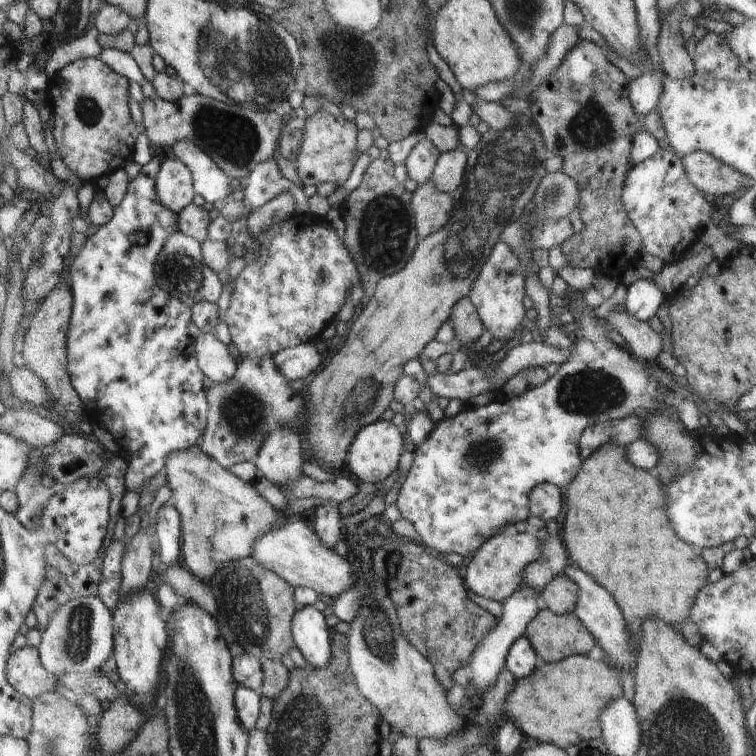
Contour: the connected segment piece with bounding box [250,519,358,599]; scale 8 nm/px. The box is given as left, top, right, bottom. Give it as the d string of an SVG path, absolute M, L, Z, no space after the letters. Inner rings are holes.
M290 519L269 532L263 533L253 545L250 556L261 568L274 572L290 587L303 587L314 590L323 599L335 598L348 591L355 584L358 574L351 568L352 558L340 557L334 549L320 543L311 526L304 521Z

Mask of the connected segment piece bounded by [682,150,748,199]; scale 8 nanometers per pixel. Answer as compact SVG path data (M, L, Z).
M705 151L682 158L690 183L710 199L732 194L748 184L748 178Z

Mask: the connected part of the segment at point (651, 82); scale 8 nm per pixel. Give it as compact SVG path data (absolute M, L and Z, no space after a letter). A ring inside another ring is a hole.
M646 73L629 82L629 102L635 114L640 118L653 112L658 107L662 95L660 73Z

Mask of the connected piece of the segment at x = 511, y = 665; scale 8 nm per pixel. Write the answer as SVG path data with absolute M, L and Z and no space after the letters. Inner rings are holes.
M523 635L509 649L504 668L512 677L520 679L528 677L536 668L542 667L545 663L535 654L529 639Z

